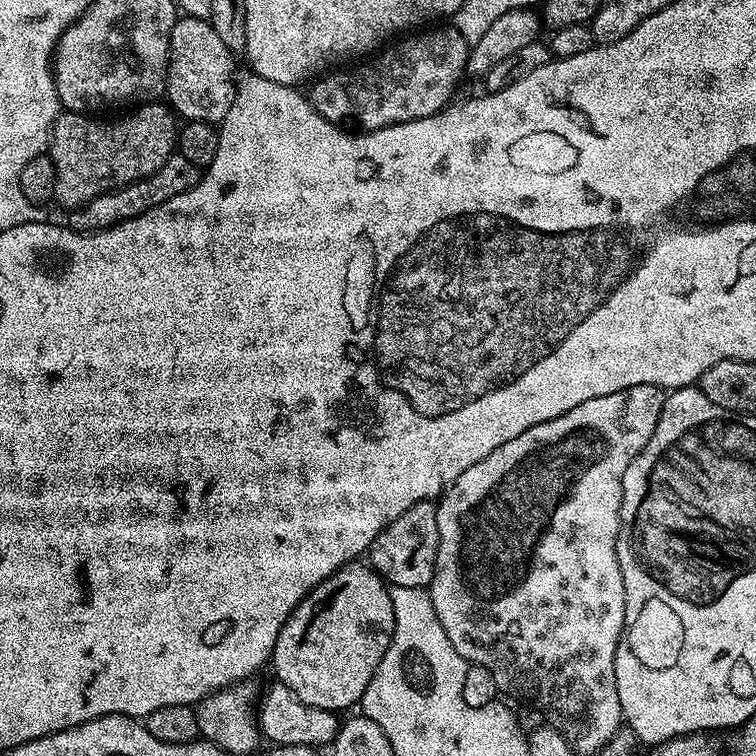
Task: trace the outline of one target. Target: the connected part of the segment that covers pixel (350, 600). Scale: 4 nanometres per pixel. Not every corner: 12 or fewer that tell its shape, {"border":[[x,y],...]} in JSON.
{"border":[[354,562],[290,614],[270,668],[306,706],[359,705],[392,641]]}

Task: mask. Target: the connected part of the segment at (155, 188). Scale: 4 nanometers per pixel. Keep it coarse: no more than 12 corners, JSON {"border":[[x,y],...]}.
{"border":[[174,154],[154,174],[67,213],[76,232],[103,232],[178,198],[202,169]]}

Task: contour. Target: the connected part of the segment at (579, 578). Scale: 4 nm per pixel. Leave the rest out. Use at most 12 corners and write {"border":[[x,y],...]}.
{"border":[[665,393],[502,442],[435,505],[469,665],[622,727],[622,478]]}

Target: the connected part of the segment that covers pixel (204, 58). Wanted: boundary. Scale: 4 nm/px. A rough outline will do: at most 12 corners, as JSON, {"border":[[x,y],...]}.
{"border":[[181,15],[166,100],[185,121],[219,125],[237,61],[208,20]]}

